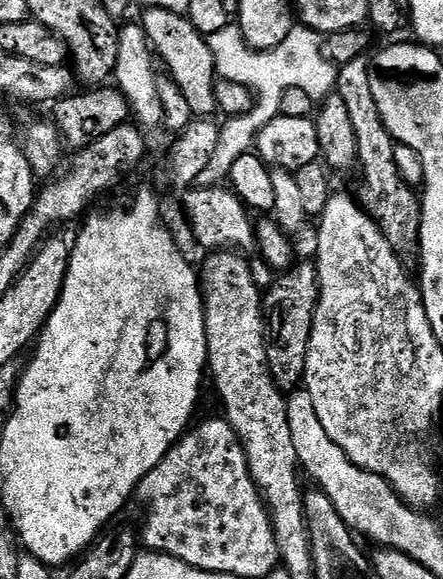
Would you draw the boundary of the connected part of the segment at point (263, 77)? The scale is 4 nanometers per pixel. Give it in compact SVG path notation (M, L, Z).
M234 23L207 36L207 43L212 49L215 74L220 79L240 83L251 89L256 100L249 112L227 118L224 121L226 123L221 124L216 150L212 153L208 166L196 177L193 186L214 188L229 180L237 158L249 154L255 148L259 132L279 115L280 98L285 90L302 89L315 103L320 103L337 88L340 69L337 64L322 58L323 38L321 32L295 25L280 45L260 52L247 46L241 27Z

